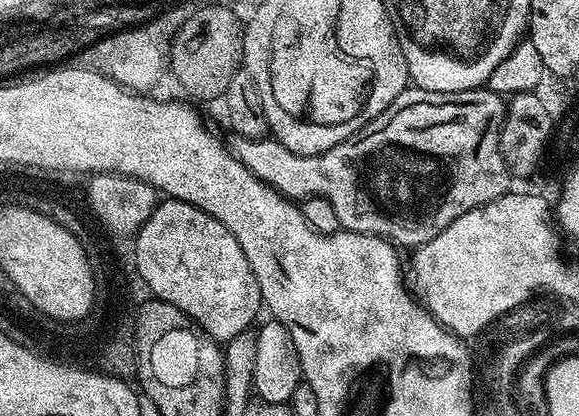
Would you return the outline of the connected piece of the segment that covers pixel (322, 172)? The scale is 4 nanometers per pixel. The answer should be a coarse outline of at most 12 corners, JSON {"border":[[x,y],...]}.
{"border":[[407,87],[318,157],[235,156],[342,230],[435,239],[510,192],[488,87]]}

